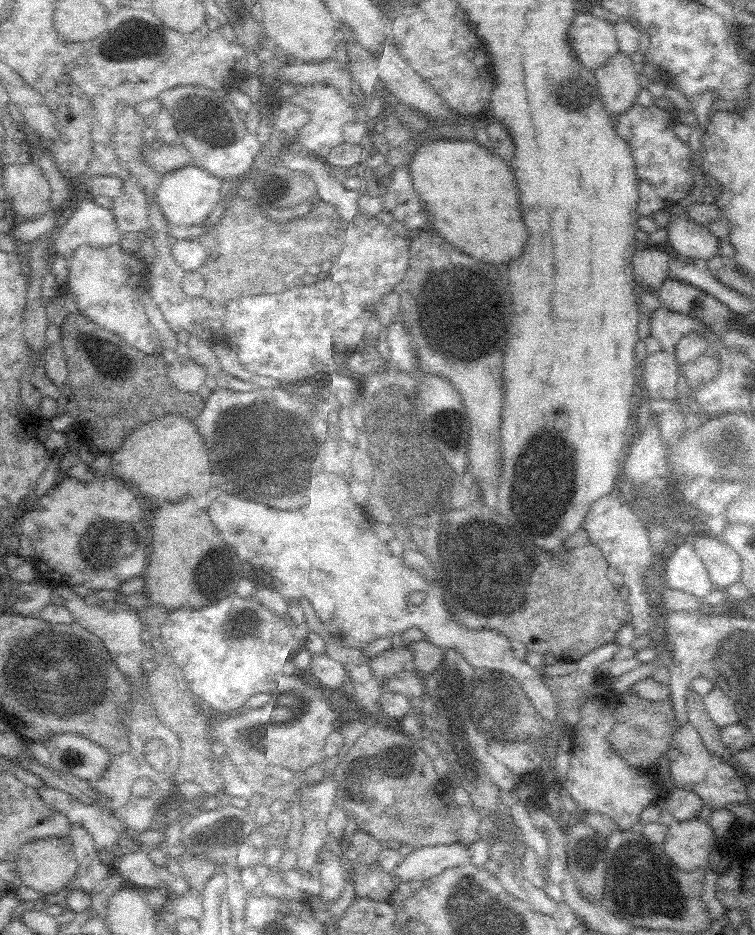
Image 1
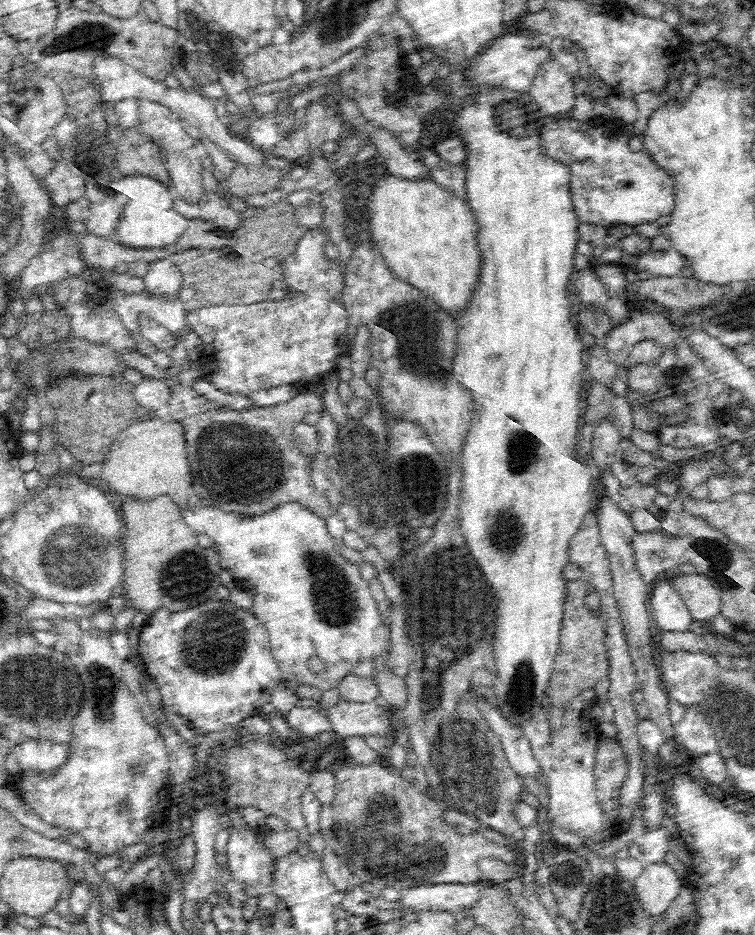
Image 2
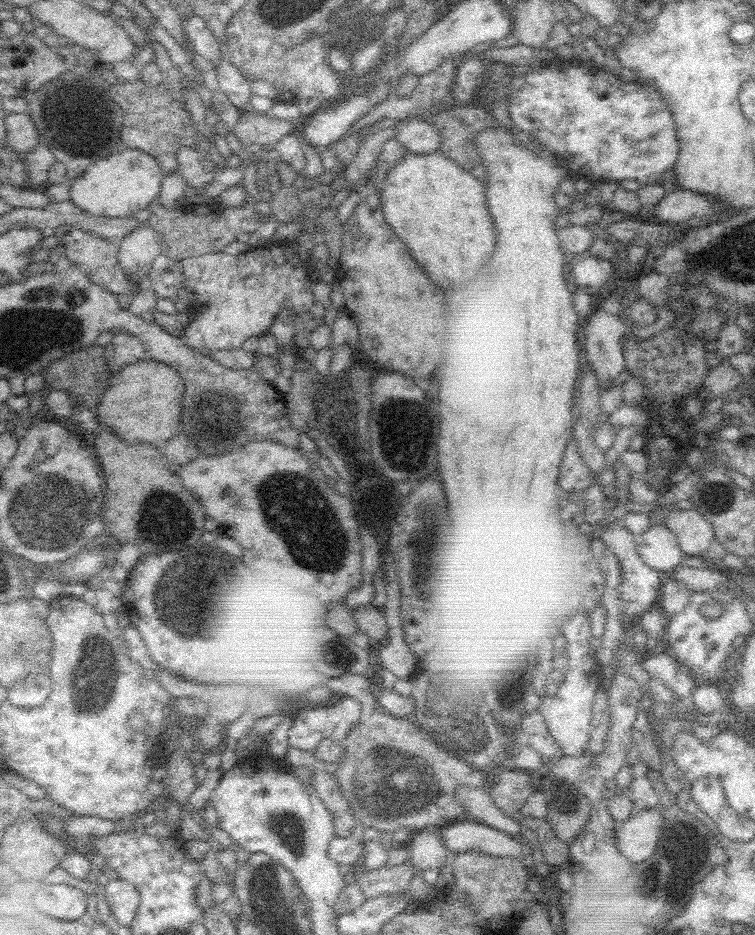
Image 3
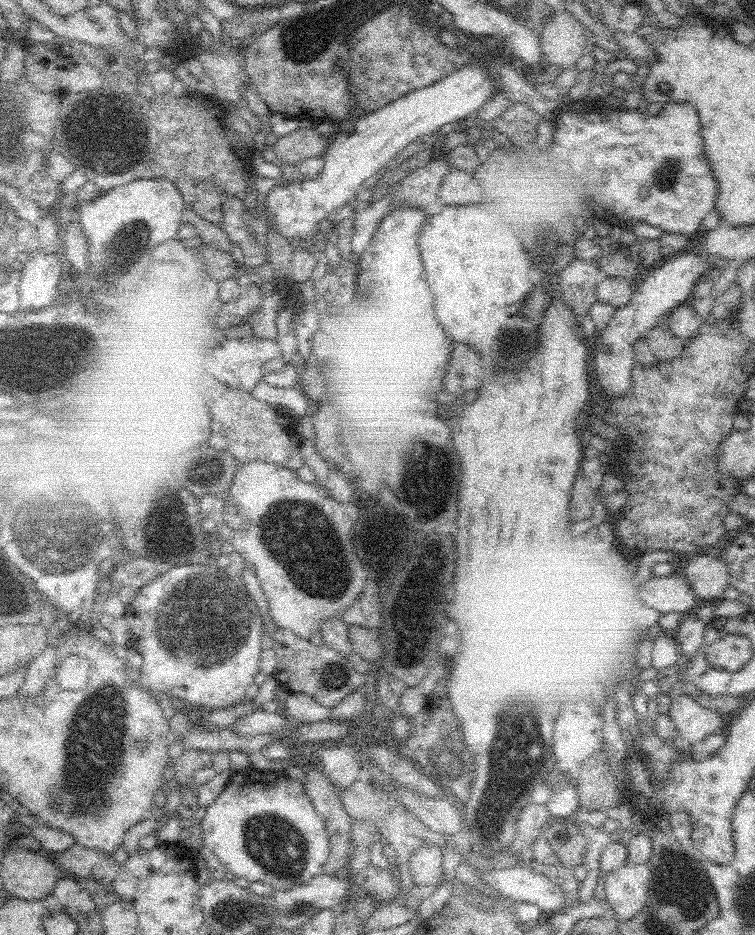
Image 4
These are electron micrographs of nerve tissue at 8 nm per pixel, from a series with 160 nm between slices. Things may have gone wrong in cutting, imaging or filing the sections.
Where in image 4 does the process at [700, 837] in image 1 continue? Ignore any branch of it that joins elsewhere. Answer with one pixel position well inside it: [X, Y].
[628, 889]

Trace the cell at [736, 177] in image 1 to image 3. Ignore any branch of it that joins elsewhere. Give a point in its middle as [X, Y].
[686, 55]

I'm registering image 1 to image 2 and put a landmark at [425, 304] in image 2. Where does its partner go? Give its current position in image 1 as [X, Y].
[479, 282]

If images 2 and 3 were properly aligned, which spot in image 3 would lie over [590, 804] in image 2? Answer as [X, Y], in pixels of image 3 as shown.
[584, 740]

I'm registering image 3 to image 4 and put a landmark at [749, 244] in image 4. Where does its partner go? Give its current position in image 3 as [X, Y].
[724, 197]

